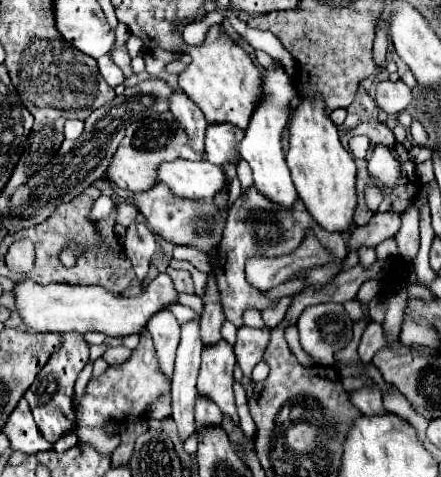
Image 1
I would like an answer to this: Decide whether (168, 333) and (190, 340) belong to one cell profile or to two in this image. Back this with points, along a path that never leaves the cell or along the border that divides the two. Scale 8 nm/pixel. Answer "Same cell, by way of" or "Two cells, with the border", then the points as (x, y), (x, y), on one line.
Two cells, with the border (172, 378), (174, 373), (176, 352), (180, 343), (180, 324)

